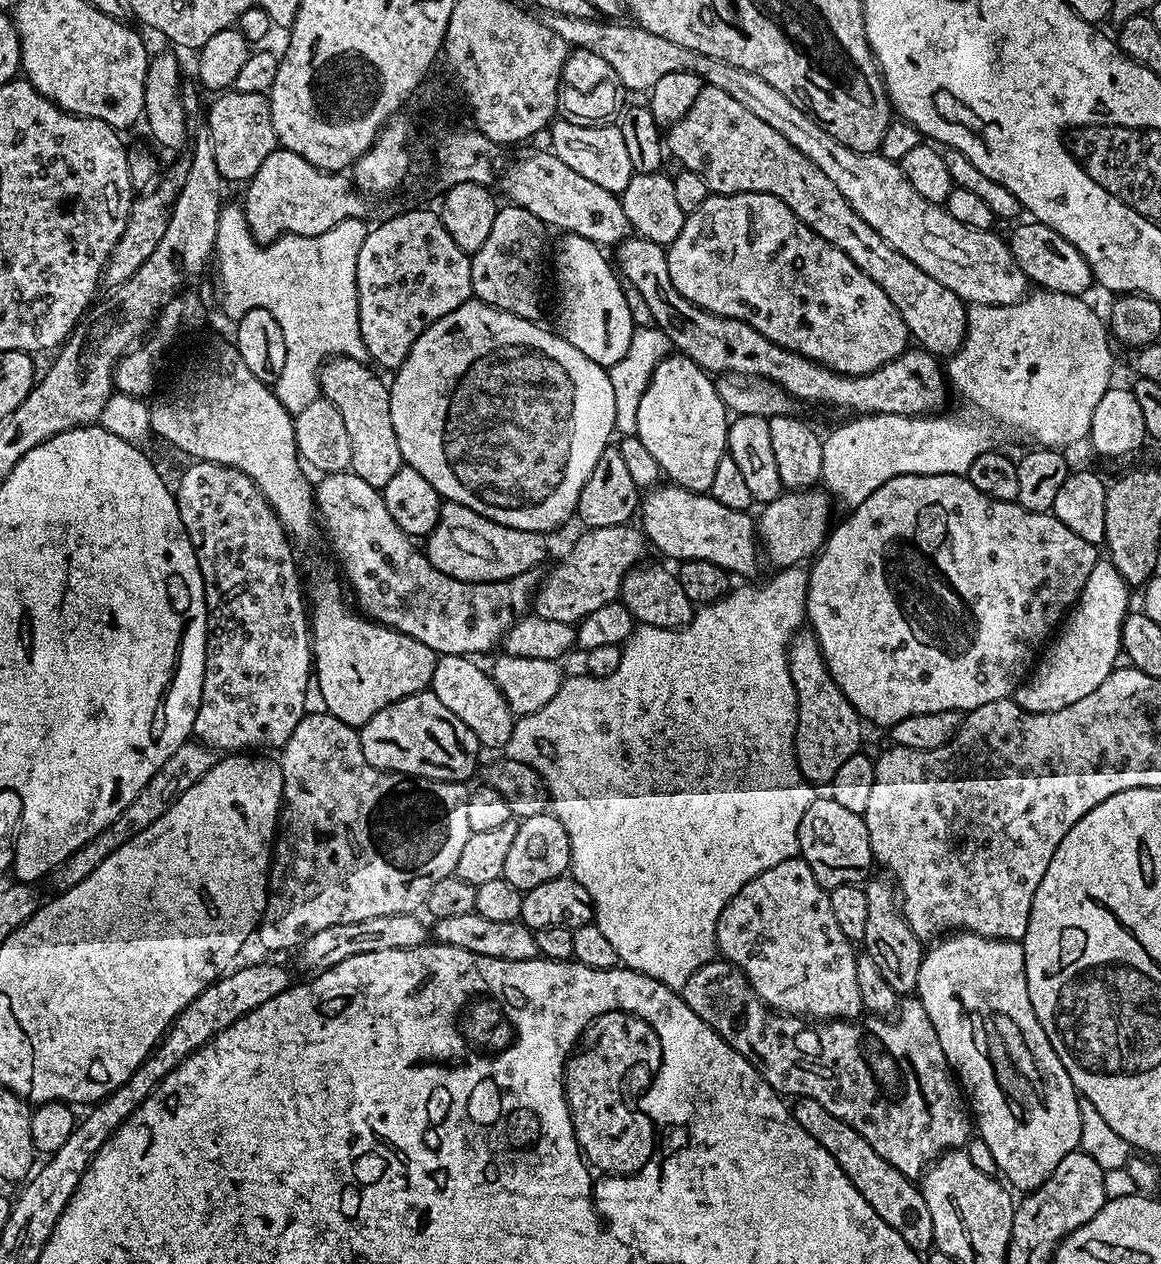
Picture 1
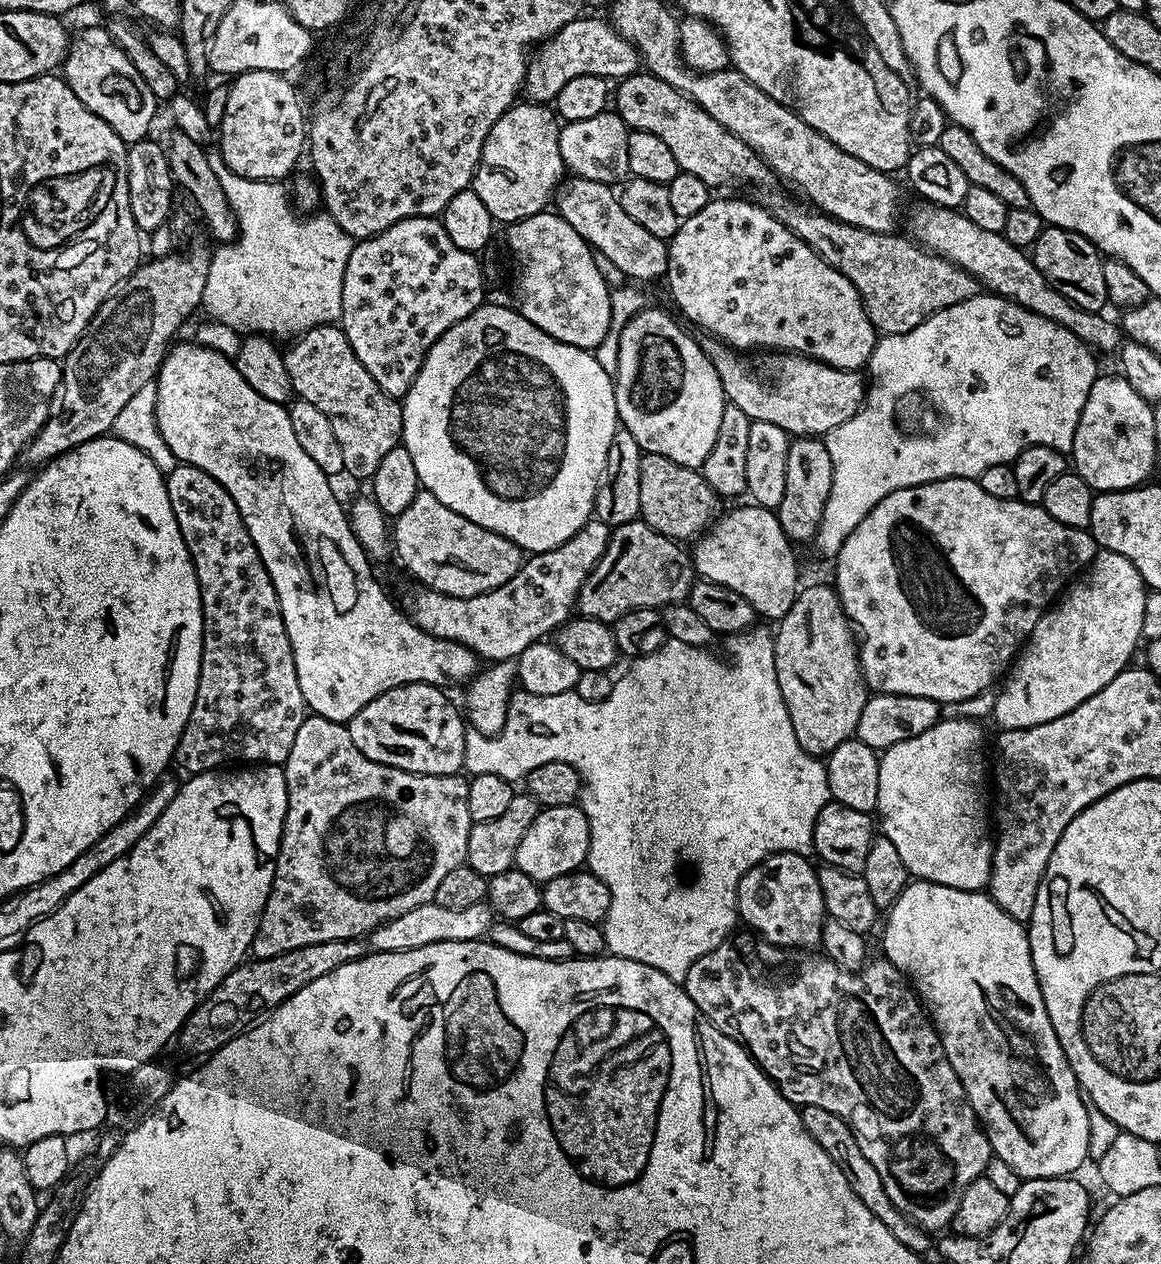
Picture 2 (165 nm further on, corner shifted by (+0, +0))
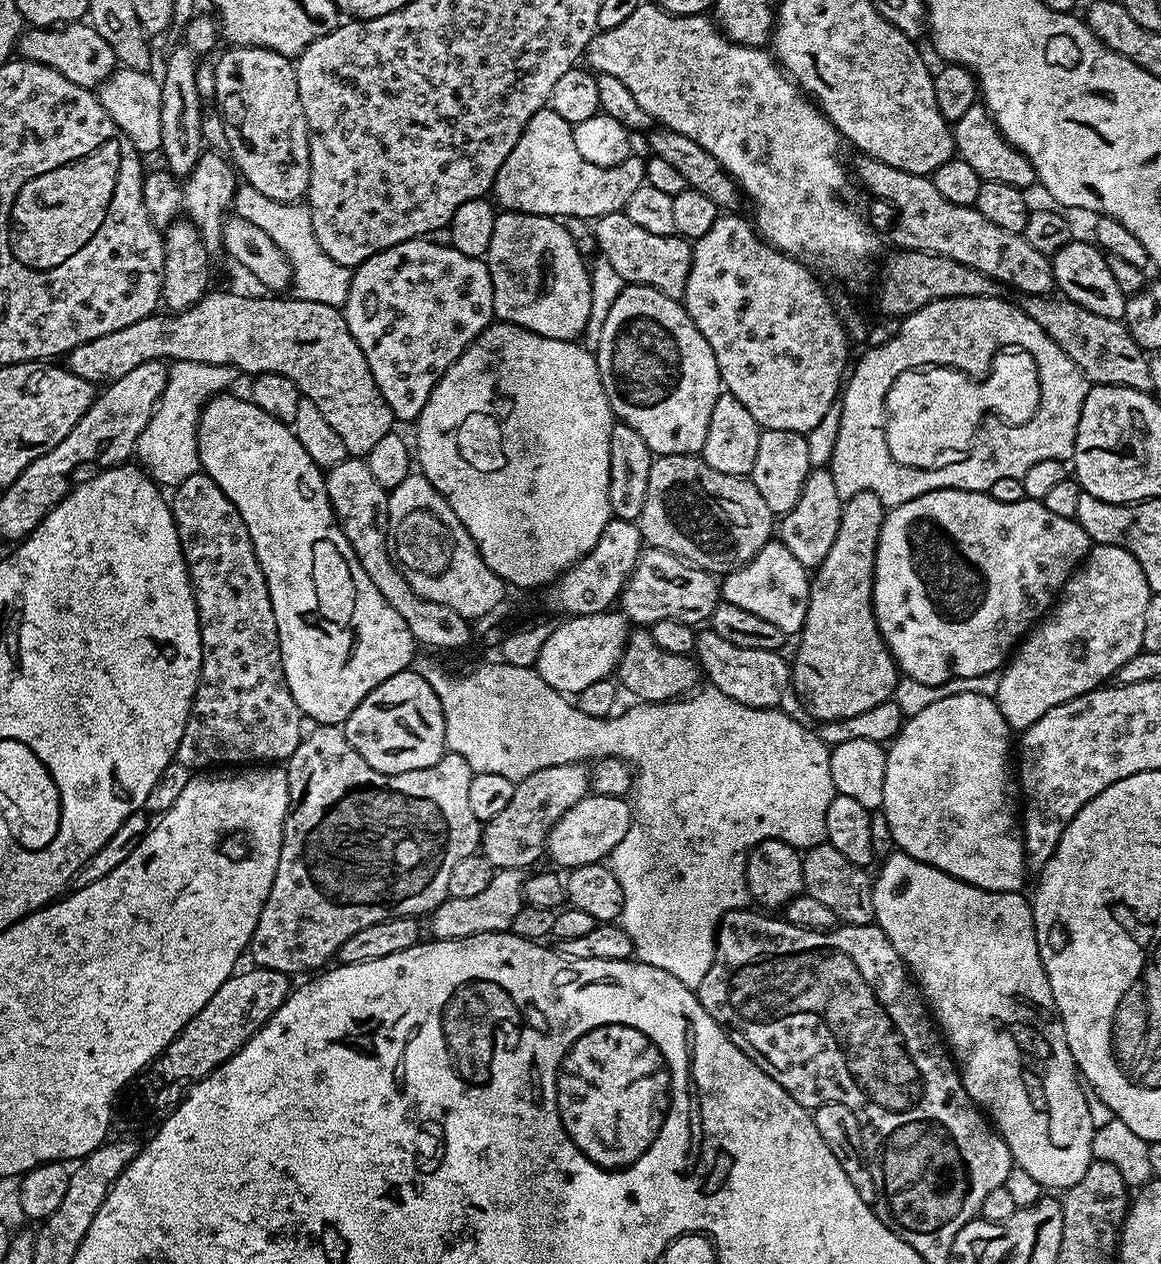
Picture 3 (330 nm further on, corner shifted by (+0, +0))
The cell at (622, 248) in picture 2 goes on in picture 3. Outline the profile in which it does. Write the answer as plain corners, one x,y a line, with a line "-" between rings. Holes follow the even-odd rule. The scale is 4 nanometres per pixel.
627,211
606,214
595,221
594,231
599,255
624,280
625,285
645,284
670,298
683,301
686,278
692,265
692,244
683,236
663,236
642,230
630,222

